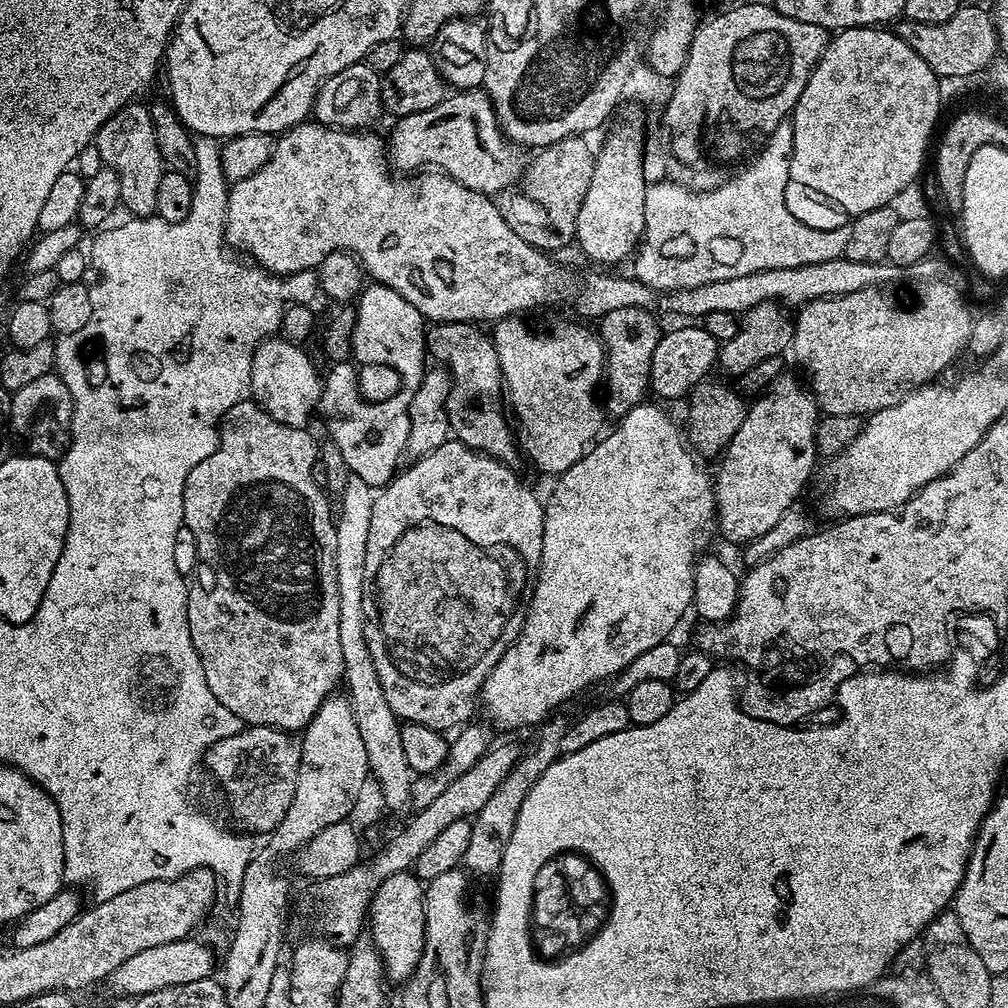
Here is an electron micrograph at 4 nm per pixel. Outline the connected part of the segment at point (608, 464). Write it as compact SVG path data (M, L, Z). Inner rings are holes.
M641 402L634 406L615 421L616 429L603 438L597 439L584 453L583 458L574 462L570 470L560 473L556 484L544 504L544 529L542 530L542 550L540 551L540 571L536 574L536 589L532 595L532 601L528 607L528 613L524 619L524 629L520 636L508 647L506 654L490 670L486 682L480 688L478 697L482 705L482 712L489 716L497 729L500 728L524 728L527 724L539 726L553 715L552 712L559 704L567 702L571 696L579 694L583 688L596 684L599 680L607 681L609 678L621 672L638 654L650 650L650 646L658 646L669 639L668 636L680 624L680 619L693 607L692 595L694 594L694 570L698 557L705 551L704 548L718 532L716 522L716 489L713 477L703 468L691 447L686 443L685 437L676 429L676 424L659 408L661 405Z

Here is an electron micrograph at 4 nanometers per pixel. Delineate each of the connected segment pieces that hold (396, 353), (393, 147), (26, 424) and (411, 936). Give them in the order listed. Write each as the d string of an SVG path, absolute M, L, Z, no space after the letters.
M375 282L369 283L360 293L355 310L356 325L352 335L355 363L394 366L403 390L386 402L364 400L358 390L356 368L350 366L343 372L340 369L343 367L332 366L328 376L326 372L322 380L318 416L320 414L328 427L327 435L336 443L338 450L342 450L349 473L379 490L397 475L400 459L405 459L408 450L408 403L424 380L426 371L426 321L417 308L402 298L402 294Z
M460 90L452 95L442 102L438 102L438 106L434 106L430 110L401 116L395 121L396 129L392 132L392 144L390 140L391 163L397 169L400 167L404 174L412 174L417 170L435 166L453 176L462 186L475 192L482 192L485 196L495 197L497 194L511 189L523 177L526 160L520 157L521 149L511 143L500 129L500 121L496 119L496 111L487 92Z
M49 374L11 393L8 423L10 436L24 447L21 449L27 455L59 461L72 440L72 395L66 390L66 382L58 375Z
M411 871L390 874L378 886L370 905L370 935L380 951L384 971L389 981L403 982L418 966L424 952L426 914L424 913L425 885Z

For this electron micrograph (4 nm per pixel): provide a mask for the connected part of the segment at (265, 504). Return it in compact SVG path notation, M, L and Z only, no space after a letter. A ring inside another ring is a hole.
M252 398L238 402L238 406L226 413L220 422L220 441L216 444L214 454L210 454L210 458L202 458L202 462L198 462L198 466L194 466L194 470L190 470L190 474L186 478L186 486L184 487L184 523L183 527L192 531L192 540L196 543L196 585L193 583L188 590L188 625L190 626L190 638L194 642L194 650L198 650L198 658L202 662L202 670L206 674L206 686L210 686L210 694L214 694L214 698L218 698L218 702L222 702L222 706L226 706L226 710L230 710L230 714L234 714L245 725L266 726L267 728L281 728L283 732L299 733L314 718L314 714L322 706L322 702L326 697L333 695L337 691L336 687L341 687L344 679L344 663L342 662L342 645L340 645L338 635L338 570L334 566L334 558L336 557L336 521L334 512L328 509L329 497L326 495L325 489L314 482L310 476L310 470L313 469L314 462L318 459L318 440L308 433L307 427L295 428L294 426L284 425L278 422L264 408Z

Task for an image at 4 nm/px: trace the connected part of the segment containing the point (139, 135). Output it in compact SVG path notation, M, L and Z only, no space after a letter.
M140 102L122 106L98 130L94 143L98 154L102 154L104 167L118 174L123 211L128 211L136 218L153 215L158 202L158 182L162 182L166 165L158 150L151 111L147 107L143 108Z

